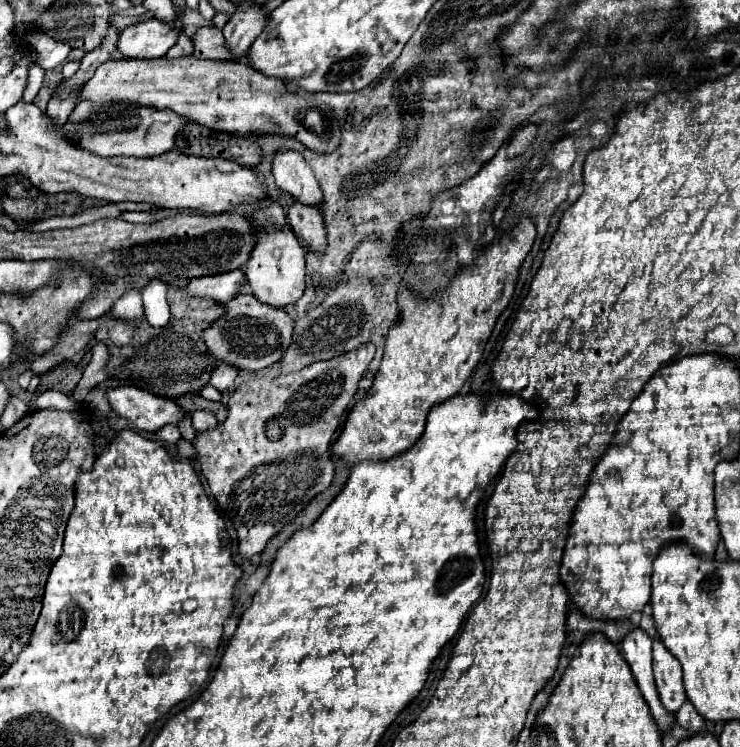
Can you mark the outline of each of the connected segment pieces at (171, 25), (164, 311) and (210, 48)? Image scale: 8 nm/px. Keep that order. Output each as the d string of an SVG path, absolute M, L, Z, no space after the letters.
M147 18L135 26L127 26L119 36L117 48L125 58L163 58L175 46L181 30L179 20L163 22L159 18Z
M153 280L147 288L143 288L143 304L145 318L151 326L165 326L169 322L169 306L167 306L167 282Z
M201 28L195 38L195 54L197 58L209 60L231 60L231 50L227 48L225 36L219 28Z

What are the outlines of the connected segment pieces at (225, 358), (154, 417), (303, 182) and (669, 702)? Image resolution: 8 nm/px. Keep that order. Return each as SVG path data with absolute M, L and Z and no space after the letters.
M241 294L239 298L233 298L225 304L227 314L221 318L221 322L215 322L209 326L207 334L203 336L211 354L219 358L219 362L229 362L241 370L261 370L267 368L283 358L291 344L295 322L293 318L281 310L263 306L255 296Z
M121 386L107 392L111 408L131 420L139 430L155 434L167 424L177 426L185 418L185 410L169 398L149 394L147 390Z
M281 150L273 160L273 176L281 190L289 192L303 206L323 208L323 190L305 158L293 150Z
M661 640L653 642L653 676L663 706L675 714L687 700L683 688L683 670L679 660L663 646Z

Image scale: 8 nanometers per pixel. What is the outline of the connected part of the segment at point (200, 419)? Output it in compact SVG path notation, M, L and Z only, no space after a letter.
M203 410L195 412L195 414L191 416L191 420L193 420L193 428L195 428L197 432L207 432L207 430L211 430L211 428L217 426L217 418L215 418L215 414L211 414L211 412L203 412Z

